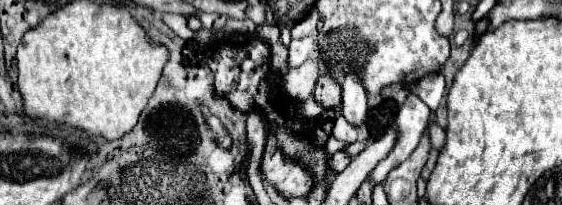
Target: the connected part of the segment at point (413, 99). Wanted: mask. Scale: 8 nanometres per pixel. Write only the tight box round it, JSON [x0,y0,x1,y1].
[369,92,429,186]

